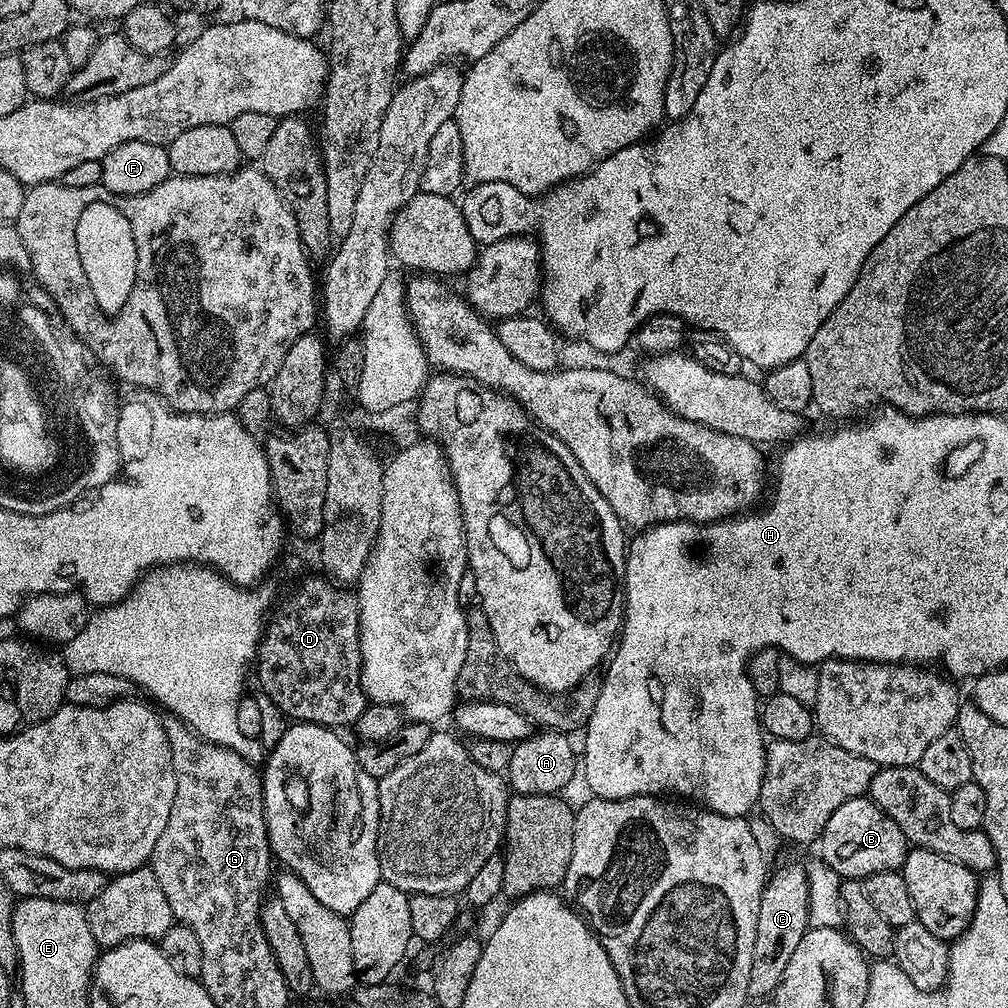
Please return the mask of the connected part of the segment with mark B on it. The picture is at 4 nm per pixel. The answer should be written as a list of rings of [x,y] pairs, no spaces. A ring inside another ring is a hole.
[[[867,795],[842,802],[842,806],[830,814],[830,822],[826,822],[822,830],[818,847],[819,859],[830,866],[830,870],[837,872],[844,880],[861,882],[870,874],[901,871],[910,851],[906,834],[898,830],[898,822],[887,816]]]

